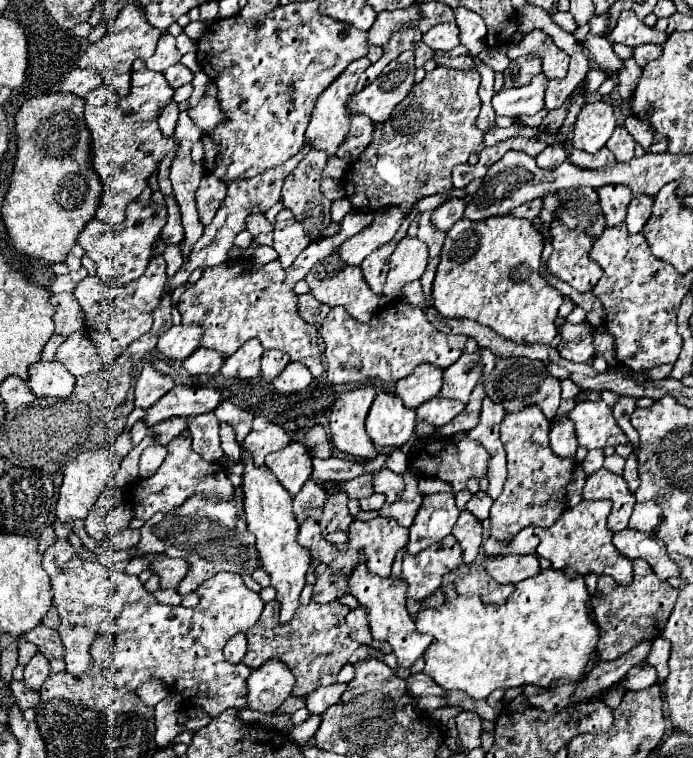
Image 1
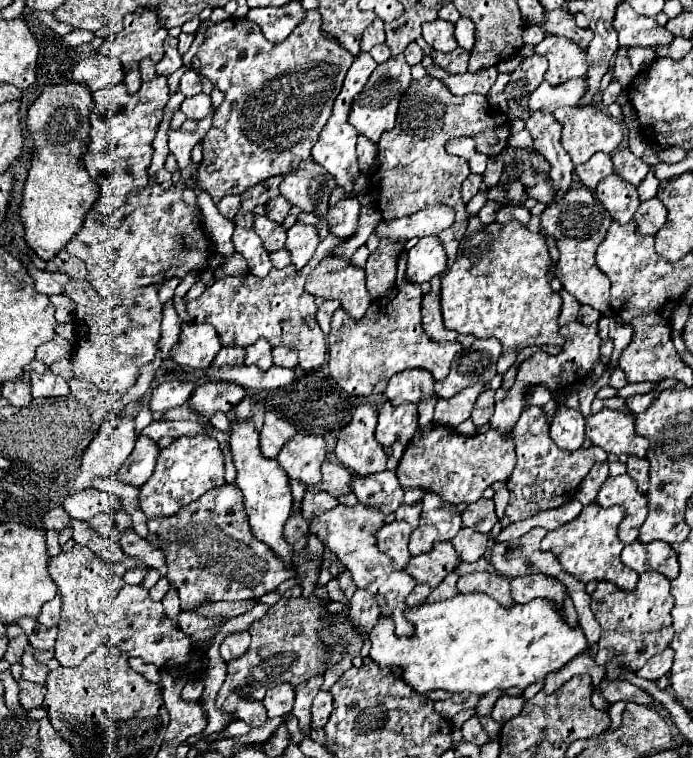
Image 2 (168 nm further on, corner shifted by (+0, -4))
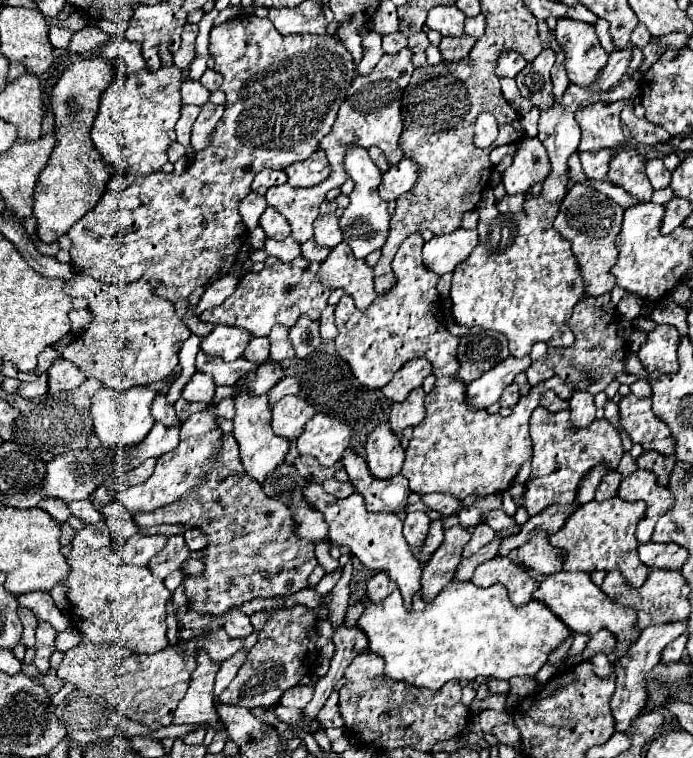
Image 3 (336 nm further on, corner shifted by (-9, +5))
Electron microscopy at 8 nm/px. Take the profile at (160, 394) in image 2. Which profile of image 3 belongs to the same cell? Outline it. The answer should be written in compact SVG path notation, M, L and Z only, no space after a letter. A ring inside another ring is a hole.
M193 373L193 377L187 381L187 385L181 391L181 397L189 403L193 401L201 401L201 403L211 403L215 393L215 383L211 375L205 373Z

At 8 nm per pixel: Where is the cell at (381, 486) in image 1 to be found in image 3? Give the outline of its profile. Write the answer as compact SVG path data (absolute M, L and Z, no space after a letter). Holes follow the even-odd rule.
M347 449L341 457L343 467L355 485L355 491L363 495L365 505L369 511L385 511L385 513L399 513L407 505L409 497L409 483L399 473L389 479L377 479L369 473L369 467L363 457L355 455L351 449Z

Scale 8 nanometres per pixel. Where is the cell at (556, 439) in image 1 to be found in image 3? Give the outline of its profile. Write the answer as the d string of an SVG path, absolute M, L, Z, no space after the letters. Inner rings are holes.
M575 391L573 397L569 399L569 409L571 409L571 423L575 429L585 429L595 419L593 395L587 391Z

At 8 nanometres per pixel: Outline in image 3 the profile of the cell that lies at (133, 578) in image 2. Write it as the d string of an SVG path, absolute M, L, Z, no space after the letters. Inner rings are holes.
M135 533L129 541L127 541L127 547L125 547L125 553L123 553L123 559L127 565L143 565L147 567L149 565L149 559L153 555L157 555L161 549L165 547L165 537L163 535L141 535L141 533Z

